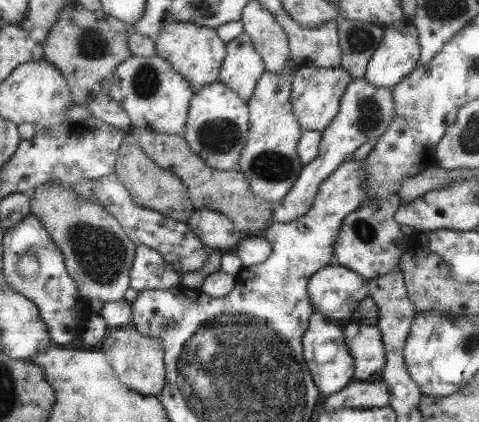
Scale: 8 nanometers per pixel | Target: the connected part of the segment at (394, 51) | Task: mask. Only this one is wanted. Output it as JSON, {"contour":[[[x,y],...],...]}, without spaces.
{"contour":[[[407,19],[383,30],[383,40],[368,62],[364,79],[372,86],[393,88],[418,66],[421,47],[416,27]]]}

